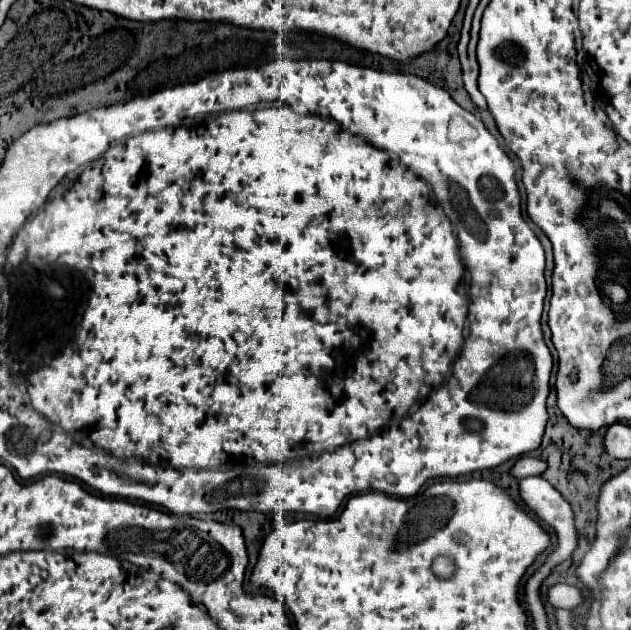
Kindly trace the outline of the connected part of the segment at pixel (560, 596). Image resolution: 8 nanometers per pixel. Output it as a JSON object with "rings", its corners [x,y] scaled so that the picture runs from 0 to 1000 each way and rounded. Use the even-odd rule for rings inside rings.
{"rings":[[[883,925],[883,929],[870,932],[867,951],[870,951],[870,957],[876,963],[889,963],[889,967],[911,967],[924,954],[924,948],[921,948],[914,932],[892,929],[892,925]]]}

